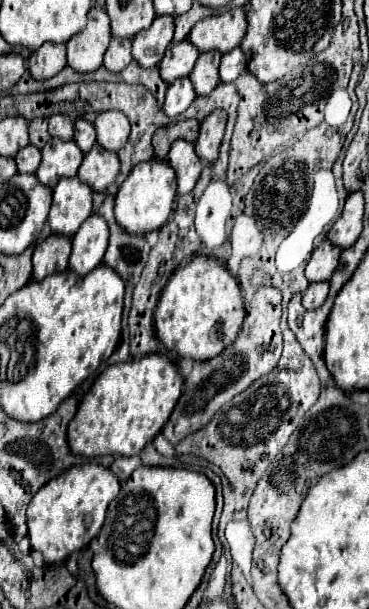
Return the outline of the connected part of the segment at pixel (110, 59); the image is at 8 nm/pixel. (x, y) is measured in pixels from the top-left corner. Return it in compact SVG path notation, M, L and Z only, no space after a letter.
M112 38L110 48L106 50L106 56L104 56L104 68L108 72L112 72L112 74L122 72L132 62L130 48L132 48L132 40L128 40L128 38Z

